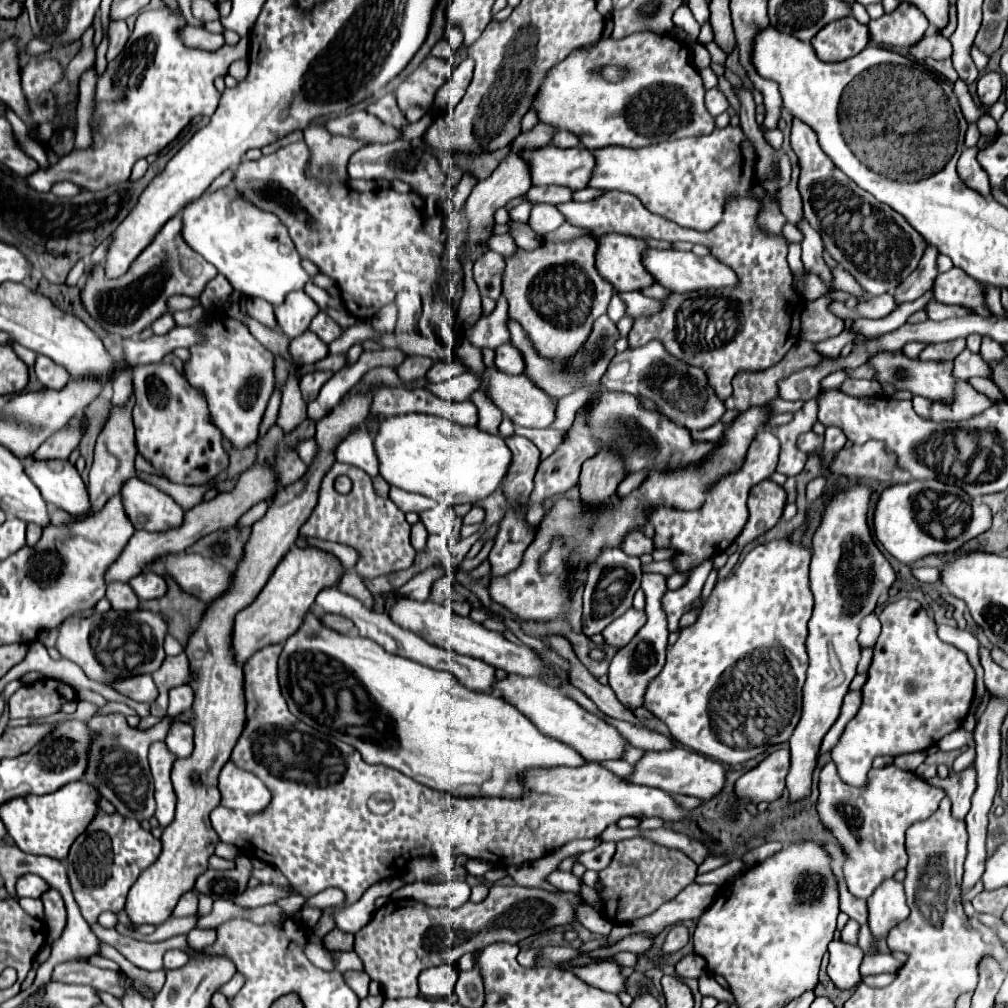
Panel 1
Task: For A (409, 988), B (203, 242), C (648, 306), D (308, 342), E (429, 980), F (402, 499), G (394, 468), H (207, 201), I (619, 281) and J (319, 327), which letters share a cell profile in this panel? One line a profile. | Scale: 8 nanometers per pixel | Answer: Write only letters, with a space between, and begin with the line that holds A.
A
B H
C
D
E
F
G
I
J

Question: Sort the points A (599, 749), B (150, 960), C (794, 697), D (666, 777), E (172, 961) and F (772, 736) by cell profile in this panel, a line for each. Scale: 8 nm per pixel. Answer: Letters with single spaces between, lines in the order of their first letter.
A
B
C F
D
E

